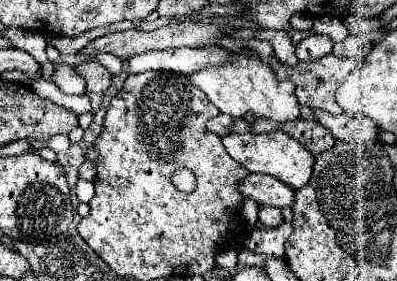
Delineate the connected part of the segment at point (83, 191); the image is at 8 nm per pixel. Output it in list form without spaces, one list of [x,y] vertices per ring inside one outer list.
[[[80,179],[80,181],[78,181],[78,185],[76,185],[76,195],[78,195],[78,199],[80,199],[80,201],[88,203],[88,201],[92,199],[92,195],[94,195],[94,185],[92,185],[90,181]]]

